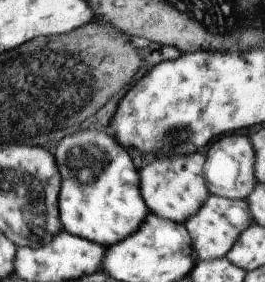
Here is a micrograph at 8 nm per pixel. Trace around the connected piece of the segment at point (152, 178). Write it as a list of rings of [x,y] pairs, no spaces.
[[[198,152],[185,157],[173,155],[169,158],[157,158],[156,155],[137,158],[141,195],[151,214],[175,223],[185,223],[211,195],[203,173],[206,157]]]

